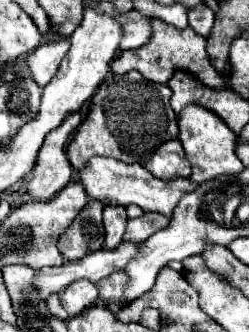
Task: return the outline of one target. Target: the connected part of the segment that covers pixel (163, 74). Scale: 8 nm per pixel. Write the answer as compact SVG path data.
M152 20L152 42L148 42L148 46L136 48L136 50L122 52L120 58L116 58L112 62L112 70L114 70L114 74L126 74L130 70L138 70L146 80L162 82L162 84L166 84L176 70L184 70L192 78L196 78L200 84L204 84L212 90L230 88L228 78L218 74L214 70L214 66L210 64L210 58L206 54L206 40L200 34L196 34L190 26L184 30L176 30L174 26L168 26L168 24L156 22L156 20Z

